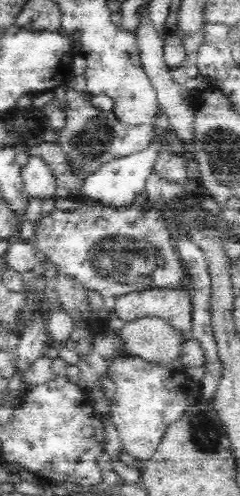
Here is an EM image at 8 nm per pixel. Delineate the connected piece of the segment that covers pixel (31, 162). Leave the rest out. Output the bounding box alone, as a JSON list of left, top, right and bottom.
[20,154,55,204]

